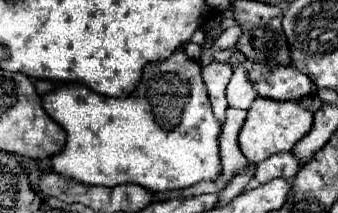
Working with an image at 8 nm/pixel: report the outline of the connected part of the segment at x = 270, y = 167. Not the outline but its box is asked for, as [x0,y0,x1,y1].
[255,152,301,184]

